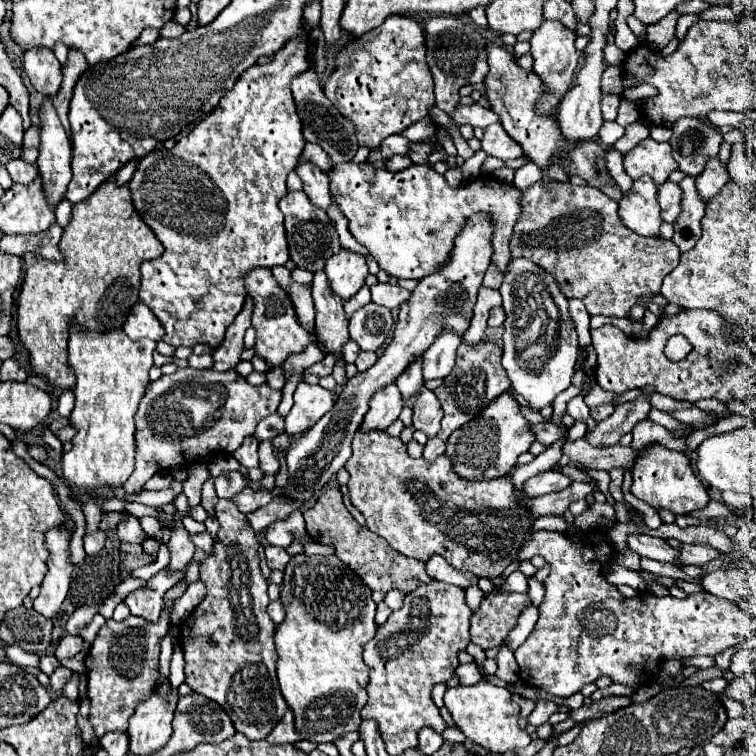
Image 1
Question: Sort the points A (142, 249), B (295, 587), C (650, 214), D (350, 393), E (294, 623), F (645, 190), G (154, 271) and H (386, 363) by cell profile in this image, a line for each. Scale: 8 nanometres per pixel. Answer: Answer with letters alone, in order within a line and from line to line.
A
B E
C F
D H
G

